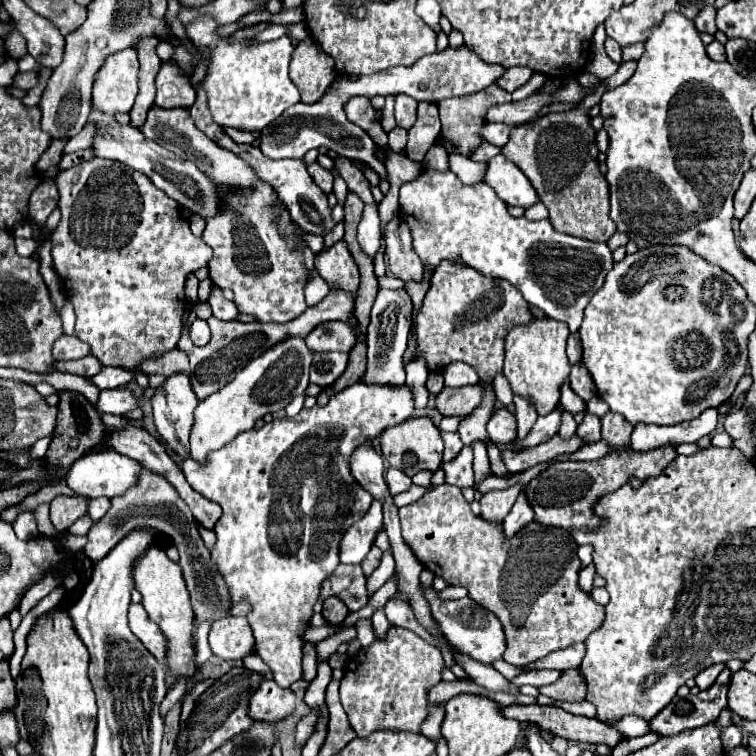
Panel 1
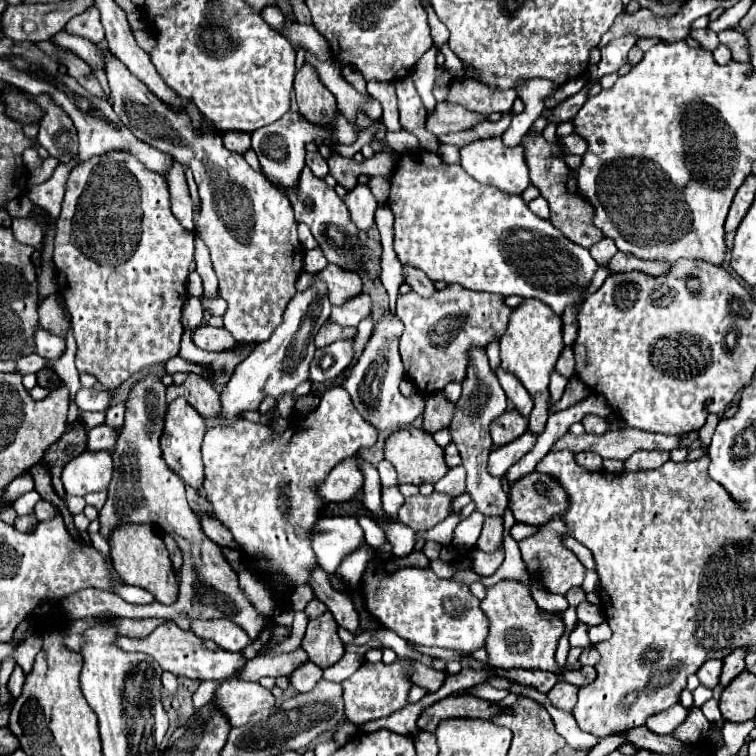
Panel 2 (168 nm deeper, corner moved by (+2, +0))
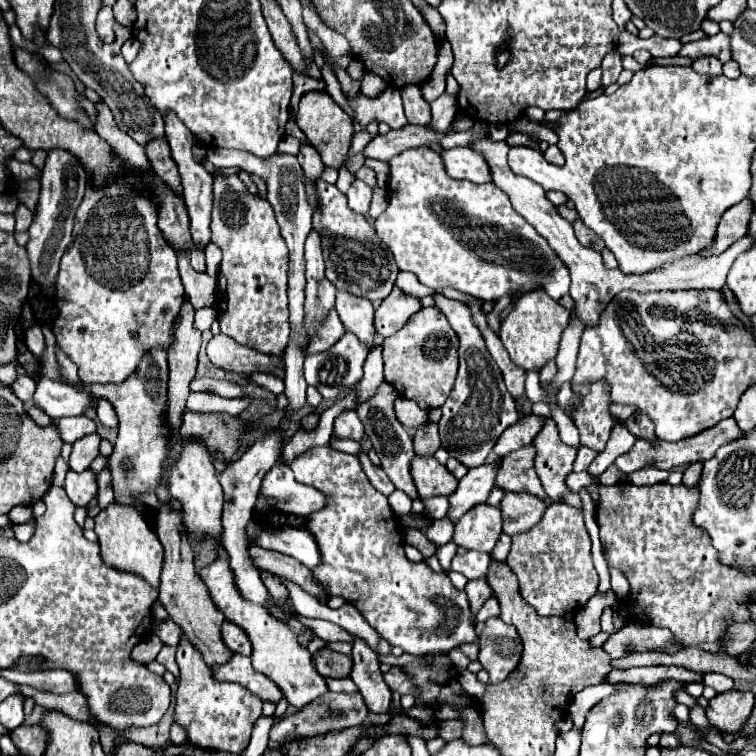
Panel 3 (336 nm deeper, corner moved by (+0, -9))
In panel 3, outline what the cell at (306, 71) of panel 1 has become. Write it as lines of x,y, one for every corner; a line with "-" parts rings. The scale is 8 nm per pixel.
319,91
305,93
301,97
299,109
295,113
295,123
305,133
307,141
317,149
317,153
321,155
321,159
327,167
339,169
341,165
345,165
345,157
347,157
351,139
353,139
353,123
349,119
349,115
331,99
331,95
319,93

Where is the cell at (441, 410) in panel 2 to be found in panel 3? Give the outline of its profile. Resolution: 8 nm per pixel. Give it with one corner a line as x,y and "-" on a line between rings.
425,423
423,427
419,427
415,437
413,437
413,445
415,445
417,455
433,455
441,445
437,425
435,423

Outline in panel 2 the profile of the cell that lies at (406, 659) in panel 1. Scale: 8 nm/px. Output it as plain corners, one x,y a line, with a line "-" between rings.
397,658
391,664
385,664
385,662
369,664
365,660
351,678
341,682
343,700
345,700
345,718
349,722
353,722
355,726
363,726
367,722
391,716
393,712
405,708
409,704
407,702
409,690
413,686
413,682
409,678
413,670
415,670
415,662
411,662
409,658

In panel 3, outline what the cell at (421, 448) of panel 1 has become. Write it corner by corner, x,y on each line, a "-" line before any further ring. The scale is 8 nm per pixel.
415,457
411,461
411,475
421,497
449,497
459,483
435,457

